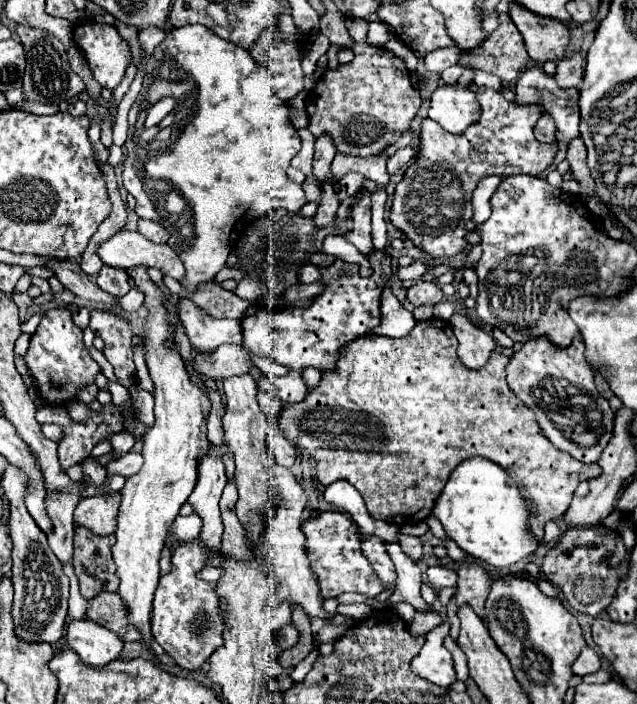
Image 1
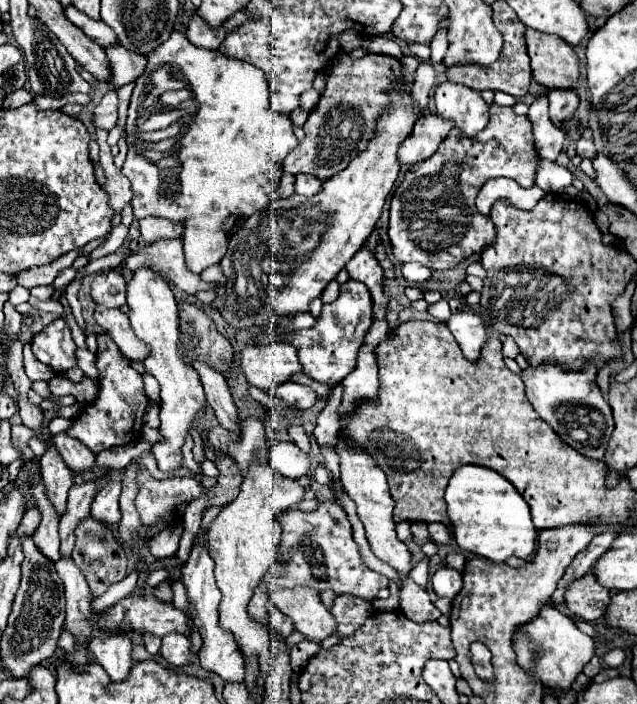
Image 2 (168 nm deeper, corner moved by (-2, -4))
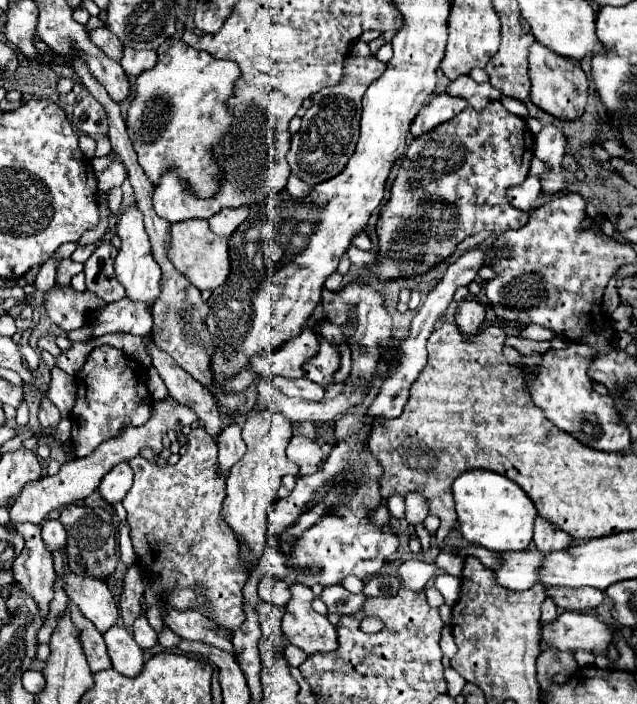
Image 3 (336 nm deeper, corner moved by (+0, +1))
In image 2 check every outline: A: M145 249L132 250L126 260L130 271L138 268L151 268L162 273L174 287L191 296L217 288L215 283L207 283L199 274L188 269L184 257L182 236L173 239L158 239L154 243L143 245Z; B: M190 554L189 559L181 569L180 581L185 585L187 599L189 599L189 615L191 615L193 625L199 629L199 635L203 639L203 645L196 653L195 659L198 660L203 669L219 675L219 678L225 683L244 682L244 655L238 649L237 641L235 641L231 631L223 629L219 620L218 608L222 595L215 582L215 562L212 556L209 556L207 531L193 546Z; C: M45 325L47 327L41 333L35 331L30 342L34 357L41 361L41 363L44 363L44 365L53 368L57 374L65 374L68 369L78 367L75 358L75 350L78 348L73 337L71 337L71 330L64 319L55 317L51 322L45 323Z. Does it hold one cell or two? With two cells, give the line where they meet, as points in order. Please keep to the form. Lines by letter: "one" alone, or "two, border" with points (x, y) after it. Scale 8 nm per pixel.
A: one
B: one
C: one

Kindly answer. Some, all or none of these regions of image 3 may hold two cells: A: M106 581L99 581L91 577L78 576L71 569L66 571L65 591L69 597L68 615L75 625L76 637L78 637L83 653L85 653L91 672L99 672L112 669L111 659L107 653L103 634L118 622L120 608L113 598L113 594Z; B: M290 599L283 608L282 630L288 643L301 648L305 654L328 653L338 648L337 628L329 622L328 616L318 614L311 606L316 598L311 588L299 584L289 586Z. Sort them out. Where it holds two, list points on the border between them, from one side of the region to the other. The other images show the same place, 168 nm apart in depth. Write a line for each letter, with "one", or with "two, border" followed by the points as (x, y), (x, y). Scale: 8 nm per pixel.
A: two, border (70, 601), (73, 600), (76, 603), (102, 634)
B: one

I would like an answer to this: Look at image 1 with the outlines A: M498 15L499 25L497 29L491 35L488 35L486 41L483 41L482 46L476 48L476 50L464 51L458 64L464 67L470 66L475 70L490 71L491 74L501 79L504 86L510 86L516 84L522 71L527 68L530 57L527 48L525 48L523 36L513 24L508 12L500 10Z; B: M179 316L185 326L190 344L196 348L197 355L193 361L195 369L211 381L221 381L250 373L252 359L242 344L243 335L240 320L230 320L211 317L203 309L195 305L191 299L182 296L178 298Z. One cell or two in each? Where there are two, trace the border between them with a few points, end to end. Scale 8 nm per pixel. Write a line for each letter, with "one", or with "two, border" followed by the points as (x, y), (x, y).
A: one
B: two, border (241, 344), (221, 343), (210, 351), (197, 352)

